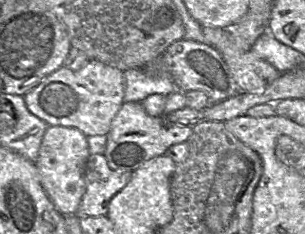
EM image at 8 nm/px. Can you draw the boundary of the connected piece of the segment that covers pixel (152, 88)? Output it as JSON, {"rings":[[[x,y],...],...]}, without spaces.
{"rings":[[[132,68],[124,71],[124,102],[139,102],[153,94],[170,95],[177,90],[173,80],[153,77],[144,68]]]}

